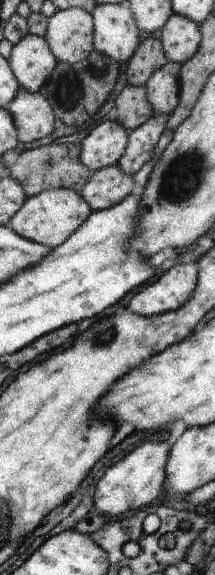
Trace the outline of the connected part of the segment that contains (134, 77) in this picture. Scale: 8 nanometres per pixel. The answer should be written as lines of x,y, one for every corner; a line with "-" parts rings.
149,35
144,36
136,53
128,62
128,85
145,86
152,74
166,64
167,59
163,52
160,40

